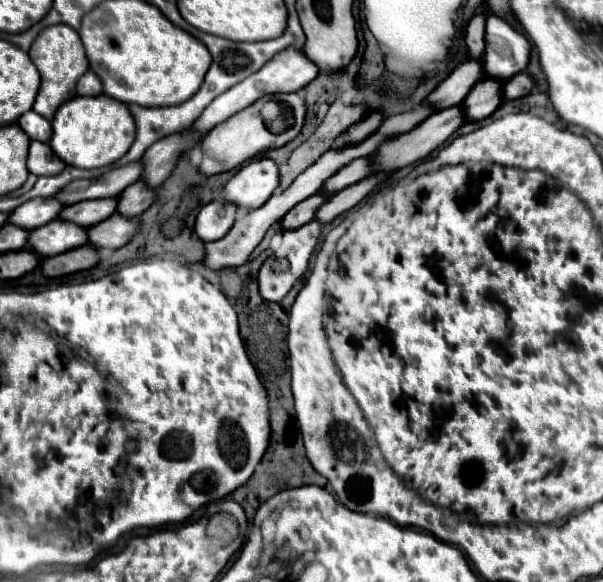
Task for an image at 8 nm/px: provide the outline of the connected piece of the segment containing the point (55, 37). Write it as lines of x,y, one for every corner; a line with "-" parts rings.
54,24
38,34
28,54
42,76
42,84
40,84
40,92
34,102
34,110
42,114
46,120
52,120
58,106
76,96
76,82
88,70
88,58
84,54
82,40
74,28
66,24

